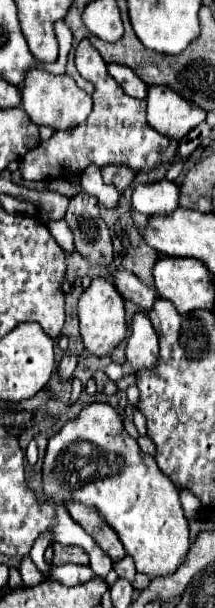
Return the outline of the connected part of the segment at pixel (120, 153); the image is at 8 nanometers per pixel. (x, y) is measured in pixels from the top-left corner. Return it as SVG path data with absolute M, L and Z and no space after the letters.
M81 40L75 50L75 64L79 74L95 86L93 92L93 112L87 122L71 128L55 132L49 140L39 142L37 148L29 150L23 160L19 160L19 170L23 180L39 182L49 178L69 176L75 170L85 170L91 162L97 166L107 164L125 164L137 170L149 170L155 164L171 162L177 154L175 142L167 136L153 130L145 120L145 100L135 100L123 92L123 88L107 74L107 64L99 56L99 52L91 46L91 42Z

